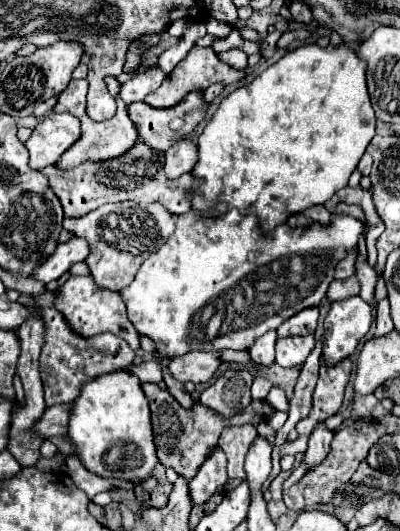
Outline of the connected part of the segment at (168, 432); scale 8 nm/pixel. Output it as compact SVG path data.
M143 383L143 391L151 405L151 423L153 423L153 441L157 447L157 459L163 467L171 467L177 475L191 481L199 465L211 455L211 451L217 447L217 439L225 427L231 425L259 425L259 421L267 419L273 413L273 407L267 401L251 401L243 411L231 415L229 419L221 417L219 413L211 411L209 407L203 407L201 403L195 403L195 409L183 409L165 389L159 389L155 383Z

